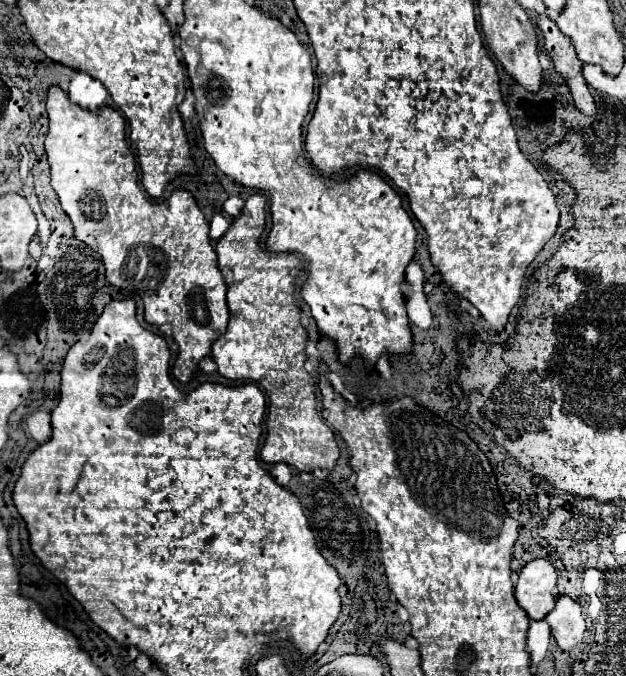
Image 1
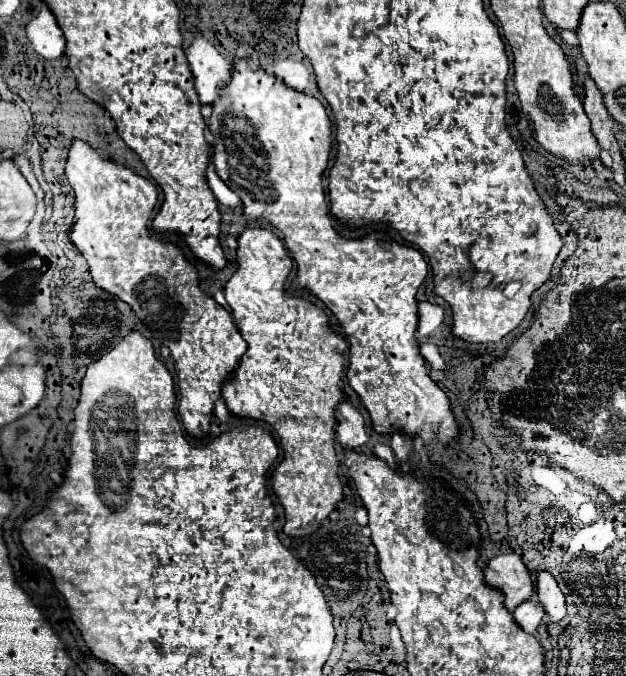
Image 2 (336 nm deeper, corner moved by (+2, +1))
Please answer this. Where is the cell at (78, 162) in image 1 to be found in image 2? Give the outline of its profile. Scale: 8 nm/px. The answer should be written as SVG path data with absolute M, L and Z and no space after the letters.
M81 140L73 142L69 150L65 176L77 194L71 242L89 262L93 282L109 294L115 294L117 298L127 302L137 318L153 332L153 336L157 336L161 344L171 350L171 358L177 366L177 386L181 394L177 412L181 416L183 428L191 438L205 438L209 434L215 402L221 398L223 382L231 378L241 356L247 350L243 336L239 334L229 312L199 290L197 270L185 260L183 252L177 246L161 242L155 234L147 232L147 210L153 210L157 202L157 190L147 178L141 178L129 168L119 166L111 160L103 160L89 144Z

